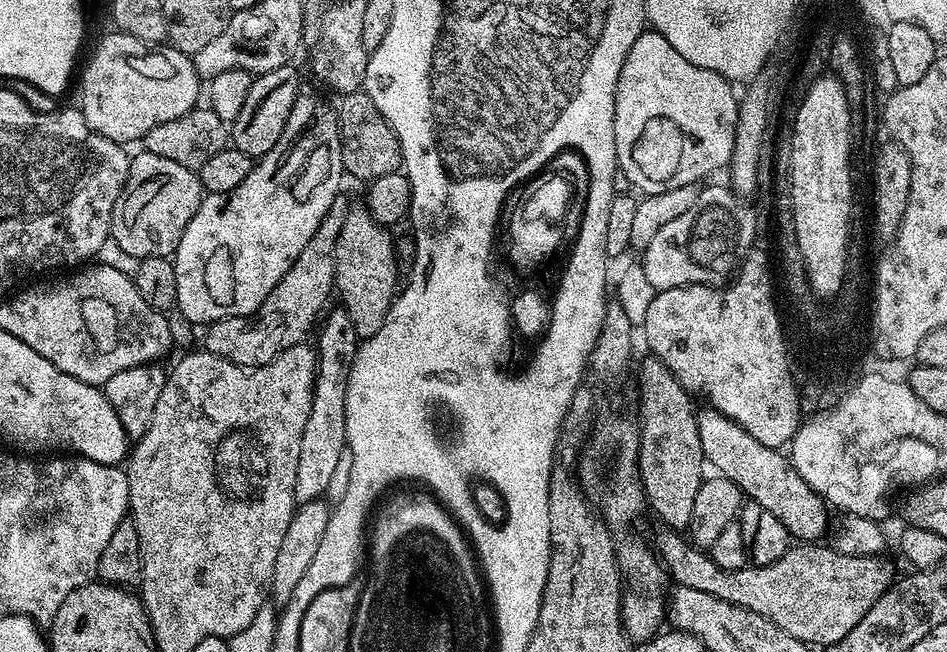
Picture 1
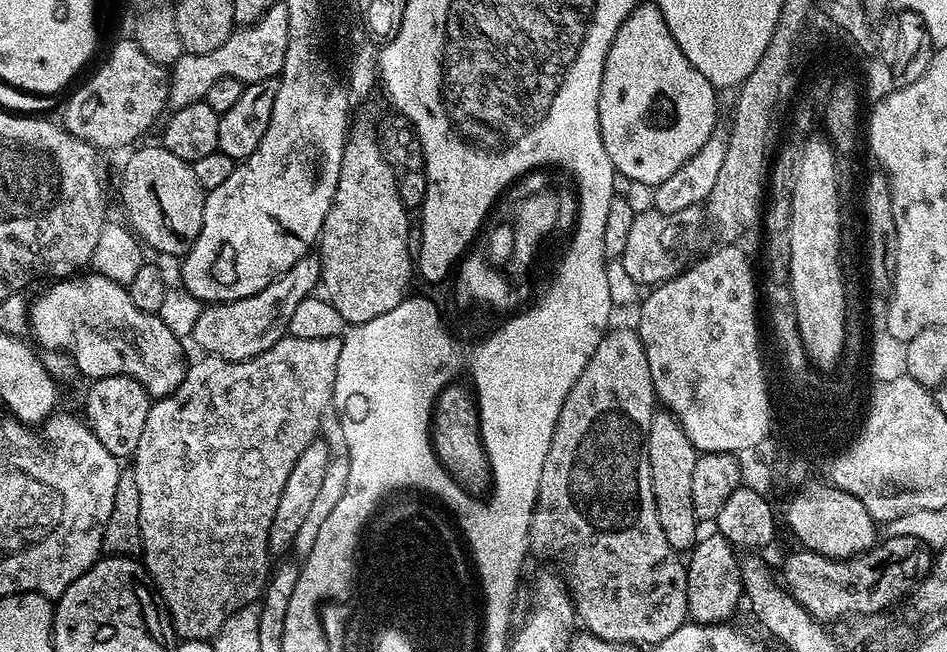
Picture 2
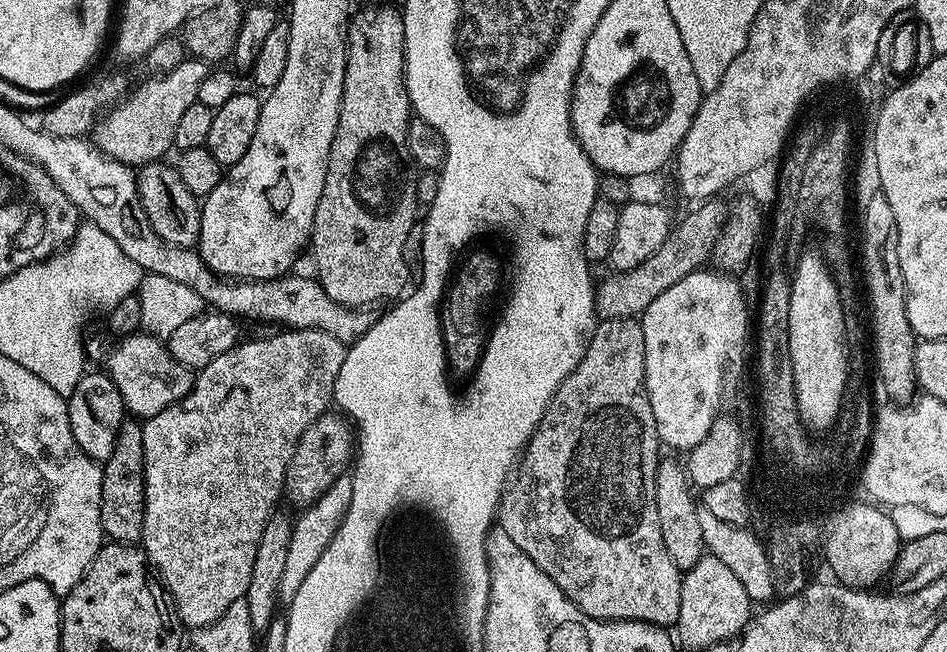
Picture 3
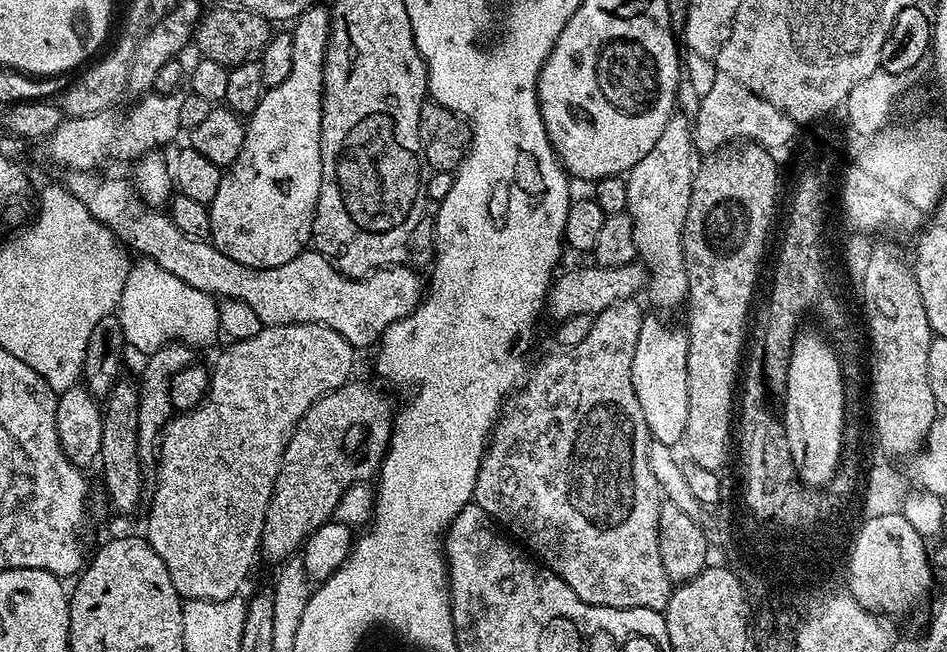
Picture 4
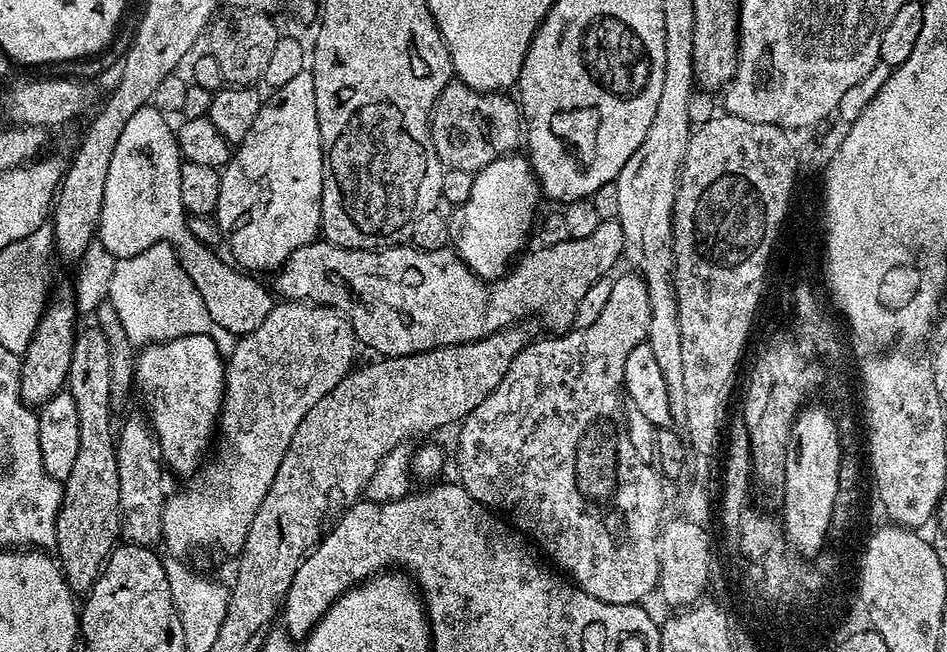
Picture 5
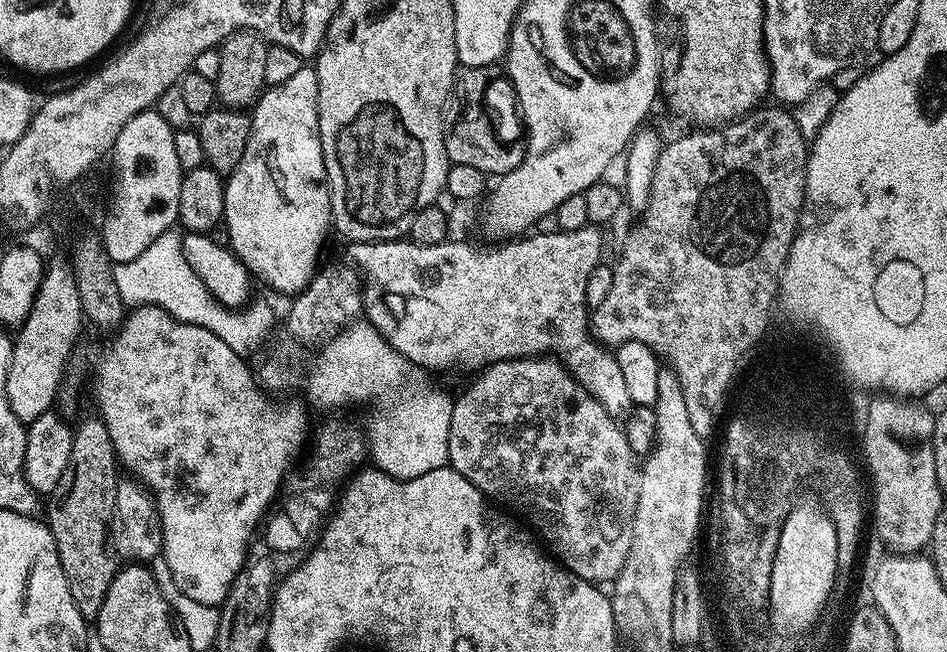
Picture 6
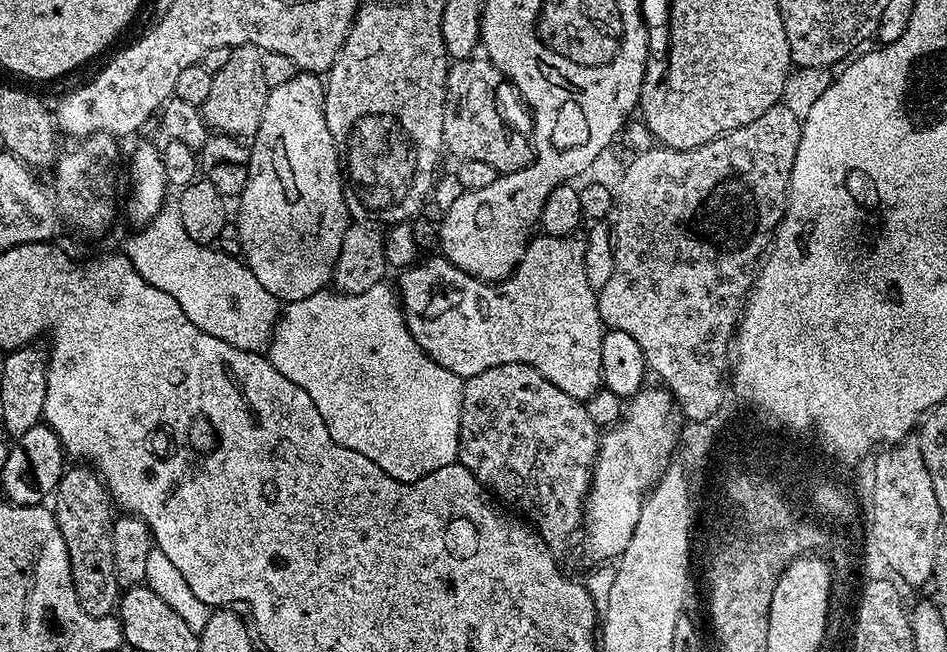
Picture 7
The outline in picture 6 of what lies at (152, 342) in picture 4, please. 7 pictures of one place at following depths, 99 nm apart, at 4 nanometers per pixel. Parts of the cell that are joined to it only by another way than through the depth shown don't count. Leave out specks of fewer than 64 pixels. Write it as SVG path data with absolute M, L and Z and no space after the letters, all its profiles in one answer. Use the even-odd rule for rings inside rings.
M168 231L154 239L154 242L151 242L150 246L147 246L146 250L143 250L142 254L139 254L138 258L134 258L133 261L127 261L124 264L113 263L114 282L118 282L118 294L123 298L125 305L154 304L157 308L166 310L175 320L181 320L184 324L202 326L206 330L210 330L210 334L218 334L218 338L222 338L222 342L226 342L226 346L230 346L230 350L234 350L234 354L245 358L251 357L251 352L258 351L263 346L264 339L272 332L272 323L275 322L276 316L272 313L271 306L266 301L257 300L257 298L239 310L220 304L212 296L210 290L202 284L201 278L198 278L194 270L190 268L186 255L183 254L181 237L179 231Z

